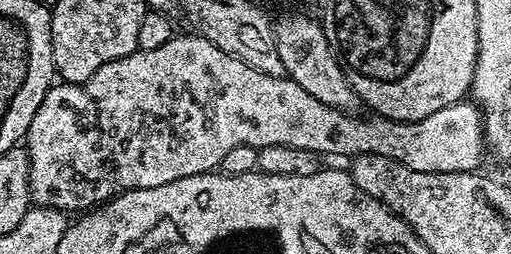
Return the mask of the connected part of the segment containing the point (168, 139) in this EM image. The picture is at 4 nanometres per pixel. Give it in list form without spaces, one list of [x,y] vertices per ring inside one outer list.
[[[175,35],[167,43],[163,43],[163,47],[138,51],[123,59],[103,63],[103,67],[99,67],[99,71],[95,71],[95,75],[91,75],[91,79],[78,85],[54,83],[49,86],[47,95],[43,99],[43,103],[39,103],[39,111],[37,112],[38,118],[44,121],[45,117],[45,133],[33,131],[27,137],[27,142],[29,141],[29,145],[27,144],[29,199],[34,206],[43,209],[60,209],[66,214],[77,215],[82,211],[103,205],[121,193],[132,189],[163,187],[163,183],[175,183],[184,177],[216,170],[221,164],[223,155],[227,155],[227,151],[240,145],[250,145],[258,150],[272,145],[282,145],[283,147],[302,149],[316,155],[330,153],[333,157],[346,157],[346,159],[352,159],[359,155],[383,155],[387,159],[395,159],[399,163],[403,163],[403,167],[411,167],[411,171],[423,171],[424,173],[472,173],[482,168],[481,156],[484,158],[487,153],[485,135],[481,127],[481,113],[472,100],[456,101],[455,104],[434,111],[432,115],[427,115],[418,121],[390,121],[389,118],[380,115],[369,115],[369,118],[364,121],[361,117],[353,117],[357,115],[352,112],[336,109],[327,103],[319,103],[319,99],[315,99],[315,95],[307,95],[307,91],[303,91],[303,87],[299,87],[299,83],[289,80],[284,75],[279,77],[267,75],[263,71],[251,67],[247,62],[239,60],[238,57],[233,57],[227,51],[215,47],[215,43],[211,43],[205,37],[192,36]]]

